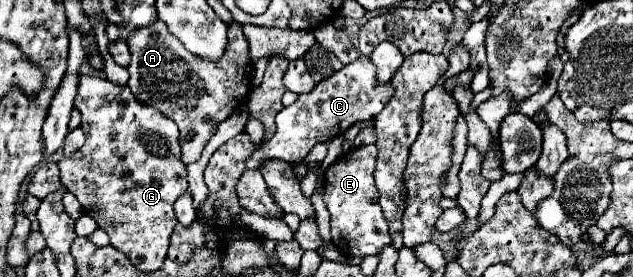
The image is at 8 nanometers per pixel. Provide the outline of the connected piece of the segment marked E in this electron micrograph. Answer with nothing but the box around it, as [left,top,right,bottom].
[324,145,392,255]

